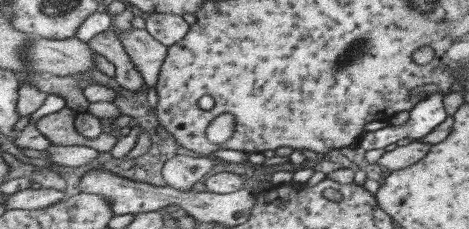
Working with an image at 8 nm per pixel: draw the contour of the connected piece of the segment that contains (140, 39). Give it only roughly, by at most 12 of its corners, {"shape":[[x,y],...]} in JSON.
{"shape":[[146,28],[115,31],[156,89],[168,47]]}

